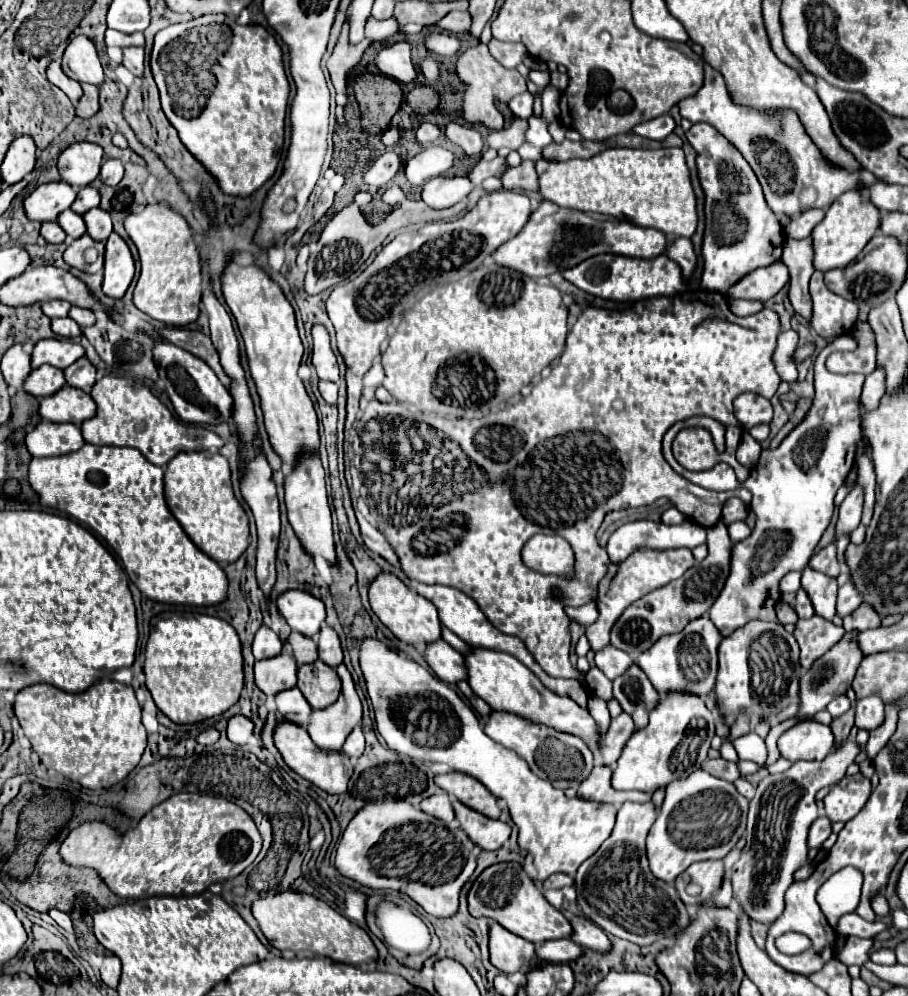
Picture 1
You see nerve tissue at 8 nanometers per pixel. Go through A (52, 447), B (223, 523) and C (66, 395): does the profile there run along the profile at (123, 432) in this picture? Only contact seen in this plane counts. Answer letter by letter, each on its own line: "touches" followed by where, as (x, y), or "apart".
A: touches (82, 435)
B: touches (190, 450)
C: touches (96, 409)

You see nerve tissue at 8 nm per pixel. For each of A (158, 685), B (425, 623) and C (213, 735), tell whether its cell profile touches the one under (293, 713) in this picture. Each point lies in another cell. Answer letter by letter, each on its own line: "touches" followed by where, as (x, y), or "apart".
A: apart
B: apart
C: apart

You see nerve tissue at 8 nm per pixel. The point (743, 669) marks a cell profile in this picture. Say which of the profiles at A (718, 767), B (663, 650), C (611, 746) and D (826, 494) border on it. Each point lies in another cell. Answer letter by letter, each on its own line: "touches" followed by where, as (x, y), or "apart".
A: apart
B: touches (717, 663)
C: apart
D: touches (749, 621)

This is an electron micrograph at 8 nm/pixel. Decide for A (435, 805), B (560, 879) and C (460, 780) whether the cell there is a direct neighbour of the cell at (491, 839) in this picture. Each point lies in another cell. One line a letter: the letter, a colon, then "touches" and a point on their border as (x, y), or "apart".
A: touches (453, 808)
B: apart
C: touches (475, 809)

